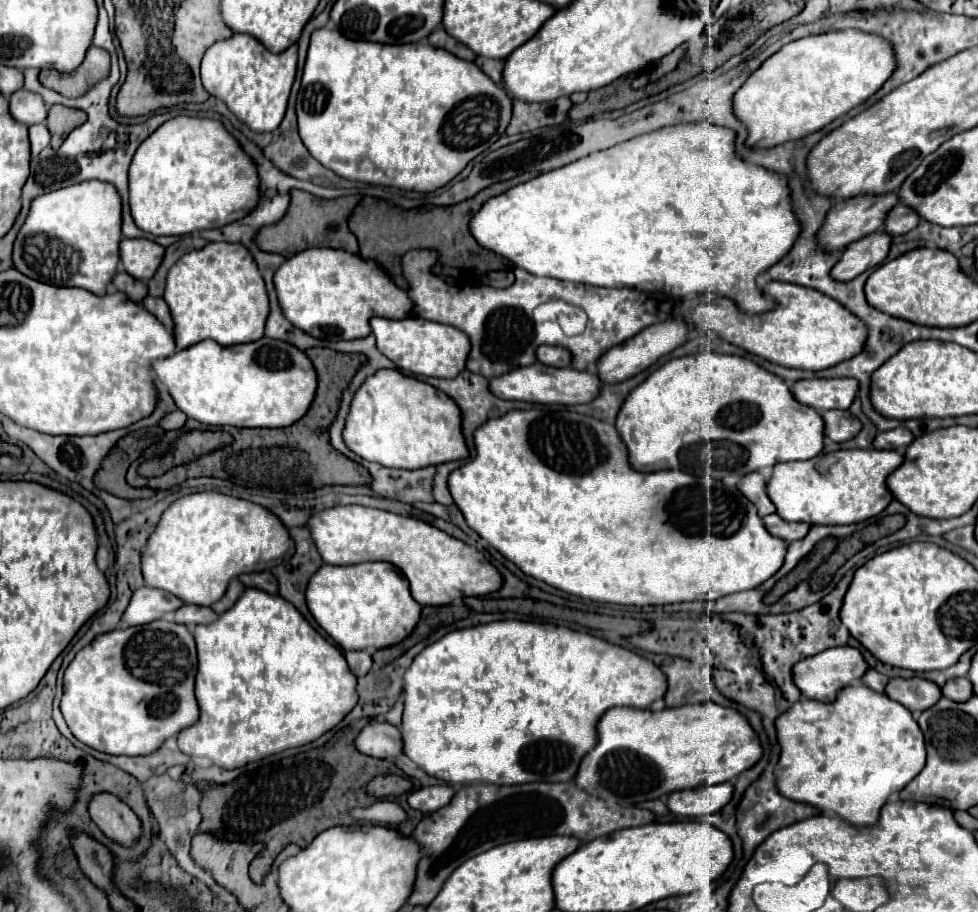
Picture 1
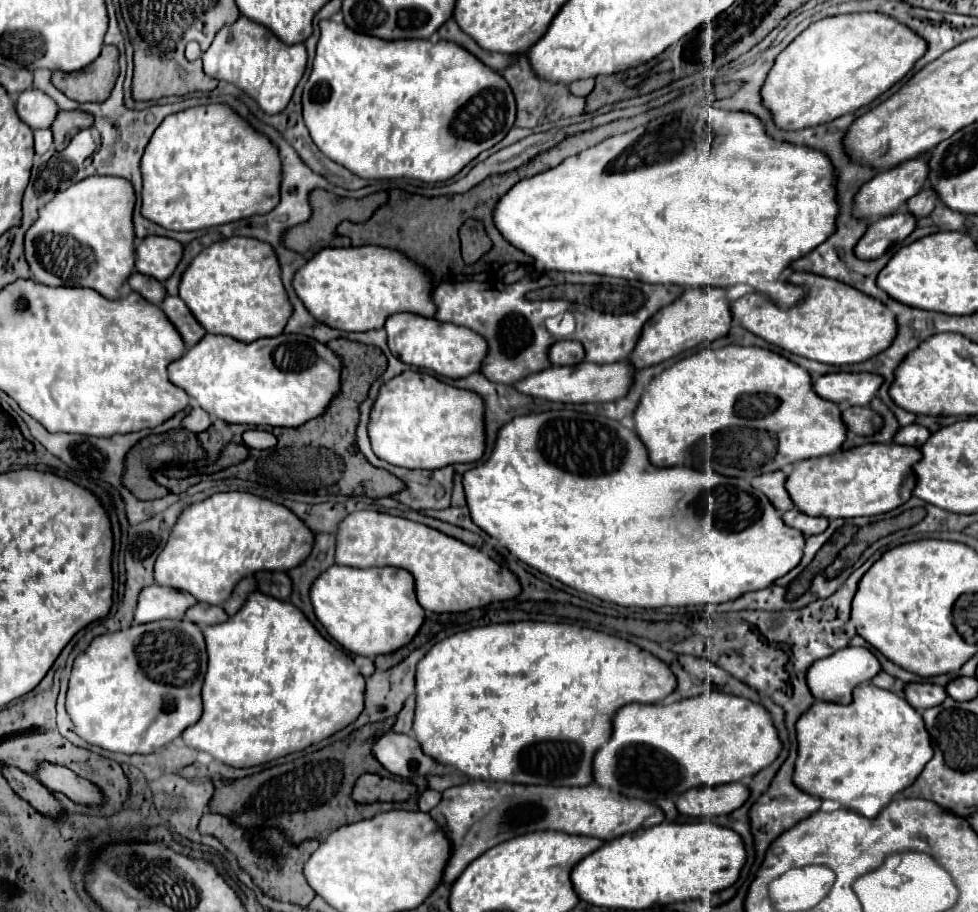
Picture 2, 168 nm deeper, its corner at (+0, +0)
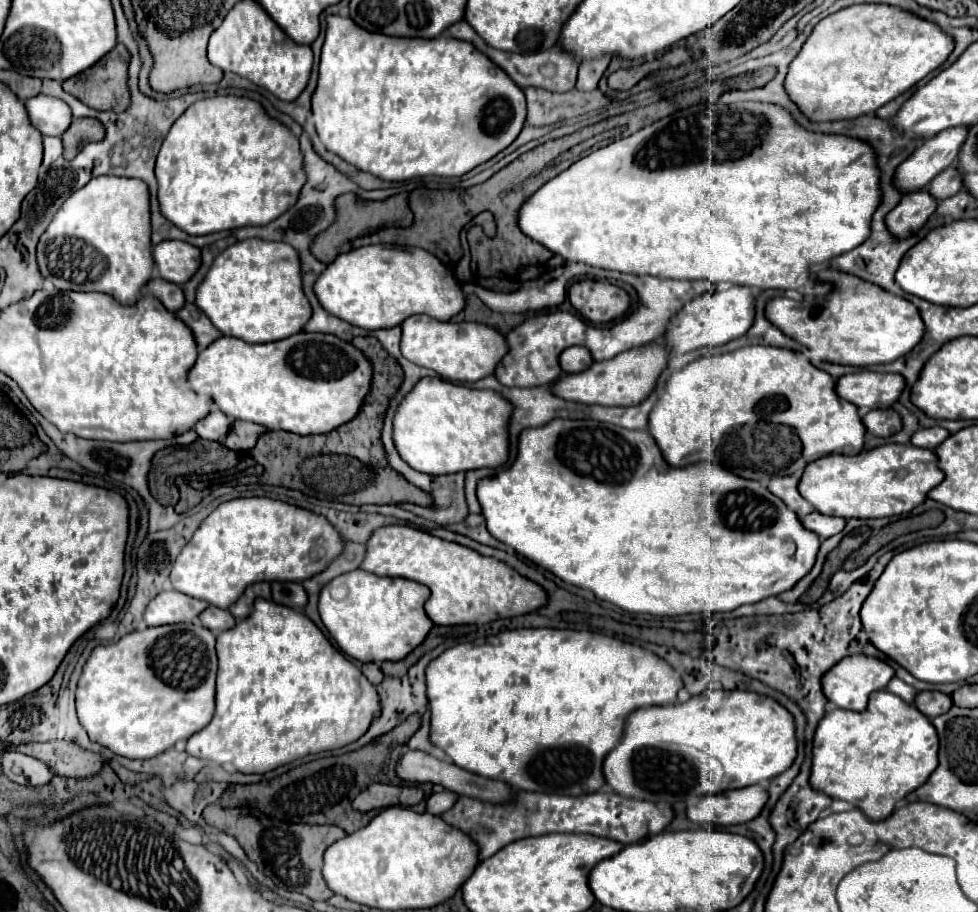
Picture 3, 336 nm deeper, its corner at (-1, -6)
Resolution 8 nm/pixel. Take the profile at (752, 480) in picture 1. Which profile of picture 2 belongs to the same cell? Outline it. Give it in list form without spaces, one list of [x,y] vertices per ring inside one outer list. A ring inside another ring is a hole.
[[[773,471],[773,473],[765,473],[761,477],[755,477],[751,481],[751,485],[755,489],[759,489],[761,493],[765,493],[765,497],[769,497],[773,507],[781,513],[785,509],[793,509],[793,503],[785,491],[785,477],[787,475],[783,471]]]

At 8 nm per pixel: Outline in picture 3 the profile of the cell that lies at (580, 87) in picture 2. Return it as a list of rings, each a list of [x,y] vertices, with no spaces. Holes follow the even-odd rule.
[[[600,55],[598,59],[586,59],[580,63],[578,67],[578,83],[576,89],[578,91],[592,91],[598,87],[600,77],[604,75],[606,67],[610,63],[608,55]]]

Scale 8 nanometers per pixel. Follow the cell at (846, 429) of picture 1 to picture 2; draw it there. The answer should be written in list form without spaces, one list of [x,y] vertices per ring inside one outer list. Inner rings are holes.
[[[845,407],[841,415],[847,431],[855,435],[873,435],[881,427],[881,417],[869,407]]]

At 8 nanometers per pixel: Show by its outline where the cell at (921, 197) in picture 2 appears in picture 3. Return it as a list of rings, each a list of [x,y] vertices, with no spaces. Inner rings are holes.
[[[954,167],[942,171],[932,183],[930,183],[930,193],[942,201],[946,197],[952,197],[956,195],[960,189],[962,189],[962,175],[958,175],[958,171],[954,171]]]

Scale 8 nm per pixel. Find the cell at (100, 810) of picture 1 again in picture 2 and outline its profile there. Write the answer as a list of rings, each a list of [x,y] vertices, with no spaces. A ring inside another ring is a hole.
[[[43,763],[39,765],[37,777],[47,789],[67,795],[73,803],[89,805],[89,807],[101,807],[105,803],[105,795],[101,793],[101,789],[97,789],[97,785],[75,775],[67,767]]]

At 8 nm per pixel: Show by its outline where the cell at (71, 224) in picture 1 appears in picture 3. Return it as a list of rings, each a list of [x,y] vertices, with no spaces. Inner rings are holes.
[[[94,177],[88,185],[72,193],[54,215],[52,223],[38,241],[38,265],[44,279],[62,291],[100,291],[118,299],[122,305],[134,305],[140,289],[152,279],[152,225],[150,193],[146,183],[128,177]]]

